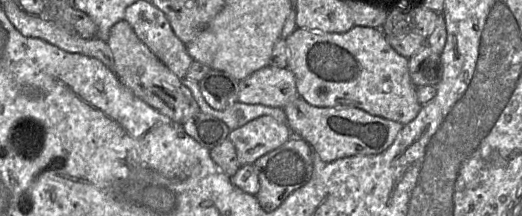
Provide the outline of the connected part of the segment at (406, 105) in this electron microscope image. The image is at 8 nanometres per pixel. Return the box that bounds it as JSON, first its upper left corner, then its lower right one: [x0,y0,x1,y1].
[286,25,419,125]

